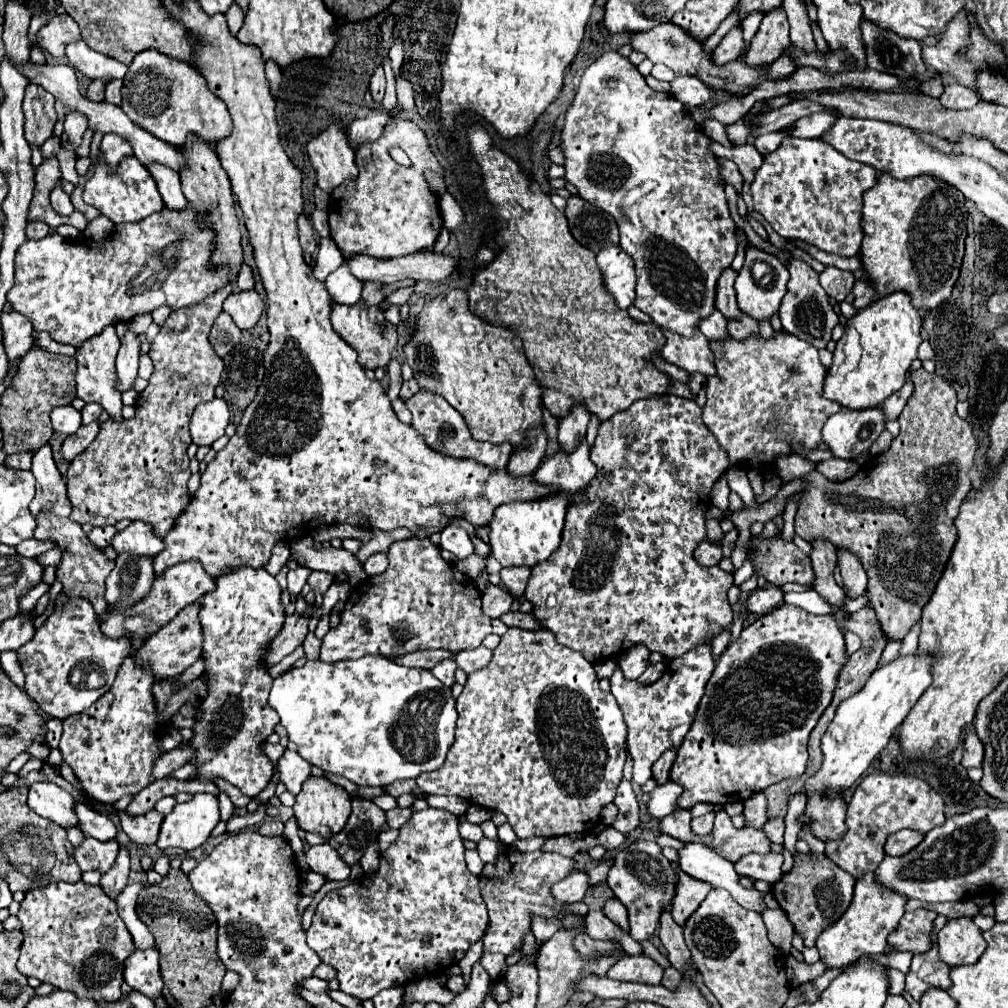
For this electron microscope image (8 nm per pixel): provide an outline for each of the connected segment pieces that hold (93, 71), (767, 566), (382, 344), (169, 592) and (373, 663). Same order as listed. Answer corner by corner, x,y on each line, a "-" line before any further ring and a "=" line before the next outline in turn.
85,41
69,43
67,59
89,81
93,81
93,79
123,79
127,73
127,65
123,65
121,61
117,61
109,55
101,55
99,51
93,51
=
781,537
759,541
759,551
753,555
755,569
773,585
785,585
789,581
811,585
813,569
811,559
801,553
795,543
785,543
=
359,301
355,305
333,305
331,313
333,329
359,353
359,365
363,369
377,369
387,367
391,361
391,353
397,347
397,329
385,319
379,305
367,305
365,301
=
185,561
185,563
177,563
175,567
169,567
163,575
155,577
151,593
137,607
133,607
133,611
129,611
129,619
125,621
127,635
135,635
135,637
153,635
165,623
169,623
177,615
177,611
199,601
205,593
213,591
213,587
215,587
215,579
207,571
203,571
201,563
197,561
=
365,655
361,659
345,659
345,661
337,661
337,663
323,663
323,661
307,661
303,667
299,669
291,669
285,671
283,675
279,675
273,681
271,687
271,697
269,697
269,705
273,709
277,709
279,717
281,717
281,725
287,729
289,741
293,741
297,745
297,753
309,761
311,765
317,765
319,769
323,769
323,773
333,773
333,775
343,775
345,779
357,783
357,785
379,785
379,787
387,787
393,781
405,781
405,779
417,779
417,775
425,773
425,771
435,771
437,767
441,767
445,763
445,755
449,751
449,747
453,745
455,739
455,727
457,727
457,701
451,695
451,689
445,687
431,671
421,671
421,669
411,669
411,667
403,667
393,663
391,659
385,659
383,655

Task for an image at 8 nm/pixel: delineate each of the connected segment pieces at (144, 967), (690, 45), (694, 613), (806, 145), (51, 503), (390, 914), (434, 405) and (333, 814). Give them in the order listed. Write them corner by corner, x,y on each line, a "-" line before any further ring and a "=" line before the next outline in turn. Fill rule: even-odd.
155,947
149,951
135,951
125,959
125,971
123,971
125,981
141,991
147,997
159,997
163,989
163,979
159,975
159,953
=
663,23
661,27
649,29
645,33
637,33
633,37
631,45
635,51
645,53
649,57
649,61
663,63
669,69
673,69
675,75
693,75
715,89
727,89
731,93
741,93
747,85
761,79
771,69
771,65
769,67
745,67
743,59
735,59
733,63
717,65
717,63
713,63
713,51
707,51
703,47
705,43
697,43
697,39
693,39
691,35
685,35
685,31
681,31
681,27
673,27
671,23
=
655,395
653,399
639,399
629,409
615,413
611,419
607,419
599,425
597,439
591,447
591,461
597,465
599,473
593,479
593,483
589,483
583,489
583,493
581,493
583,499
569,505
567,517
565,517
565,527
563,527
561,547
557,551
553,551
553,555
549,559
545,559
545,563
537,563
537,567
533,567
533,571
531,571
531,577
529,577
529,583
525,589
525,599
535,605
533,615
543,623
545,629
555,633
555,637
561,645
569,647
573,651
579,651
591,663
619,655
621,649
629,649
639,643
647,645
651,651
659,651
667,659
675,659
675,657
681,657
683,653
687,653
689,649
699,647
701,643
713,641
733,621
733,611
731,611
731,605
727,599
727,591
733,585
733,575
725,573
719,567
697,565
697,561
693,559
693,549
697,547
697,543
707,539
705,537
705,511
711,507
711,487
719,479
719,475
725,471
729,461
727,461
725,451
719,447
715,435
705,427
703,419
701,419
701,407
693,399
683,399
683,397
675,397
675,395
-
549,595
555,597
555,603
547,603
=
785,135
777,151
773,155
765,155
763,165
755,173
751,183
751,195
755,203
755,211
759,211
771,227
785,239
801,239
815,245
821,251
837,253
843,257
855,257
863,243
863,227
861,227
861,209
863,209
863,193
871,189
877,181
877,171
867,163
857,163
837,149
829,147
821,137
817,139
797,139
793,135
=
45,445
35,451
33,467
31,467
37,485
35,485
35,499
29,505
31,515
37,519
39,513
49,511
57,517
69,517
71,503
67,497
67,485
53,461
51,447
=
429,807
429,809
423,809
423,811
415,811
411,815
411,819
399,829
397,841
387,851
381,853
379,871
373,875
373,879
361,877
361,879
357,879
355,883
351,883
351,885
347,885
343,889
329,891
321,899
321,903
317,905
317,911
313,915
313,923
307,929
307,945
323,959
323,963
327,963
327,965
337,969
337,979
341,983
341,991
345,991
345,993
365,1001
369,997
375,997
385,987
407,983
409,979
413,979
417,969
423,969
423,975
439,975
445,969
449,969
451,965
459,963
463,959
463,955
467,953
467,949
471,945
475,945
483,937
483,933
487,929
487,921
489,921
487,919
487,907
485,907
485,901
483,901
481,891
479,891
479,877
469,873
467,865
465,865
465,847
463,847
463,839
459,835
459,819
453,813
449,813
449,811
=
423,389
423,391
415,393
413,397
409,397
405,403
407,403
407,407
413,415
413,423
411,423
413,429
425,439
425,443
433,451
449,455
449,457
459,457
459,459
475,459
475,461
479,461
479,463
483,463
491,469
505,469
507,467
513,445
511,443
495,445
495,443
489,443
489,441
473,439
463,415
455,407
451,407
445,399
441,399
441,395
433,395
431,391
=
309,777
305,781
305,787
301,789
301,793
295,797
293,811
295,811
297,823
303,831
319,833
329,839
331,835
339,833
345,827
347,817
351,813
351,795
341,785
329,781
327,777

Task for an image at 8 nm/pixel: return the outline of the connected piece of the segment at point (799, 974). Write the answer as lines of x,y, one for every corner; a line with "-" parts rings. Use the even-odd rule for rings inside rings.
787,955
785,965
787,965
787,975
789,975
791,987
799,987
799,985
803,985
803,983
807,983
807,981
813,981
813,979
817,979
819,975
823,975
823,971
827,969
821,961
809,965
809,963
805,963
805,961
795,959
793,955

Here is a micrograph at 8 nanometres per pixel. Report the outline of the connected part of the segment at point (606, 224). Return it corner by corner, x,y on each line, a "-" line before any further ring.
573,195
567,199
565,215
573,237
593,253
601,251
601,247
619,245
617,223
607,211
601,211
589,201

